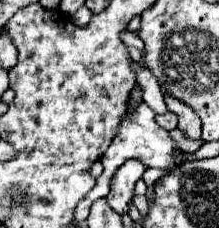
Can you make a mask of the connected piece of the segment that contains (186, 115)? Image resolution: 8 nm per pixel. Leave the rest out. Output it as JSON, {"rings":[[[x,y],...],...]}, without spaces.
{"rings":[[[164,93],[164,101],[166,107],[178,115],[178,129],[182,129],[190,139],[200,139],[200,117],[194,113],[194,109],[168,93]]]}

